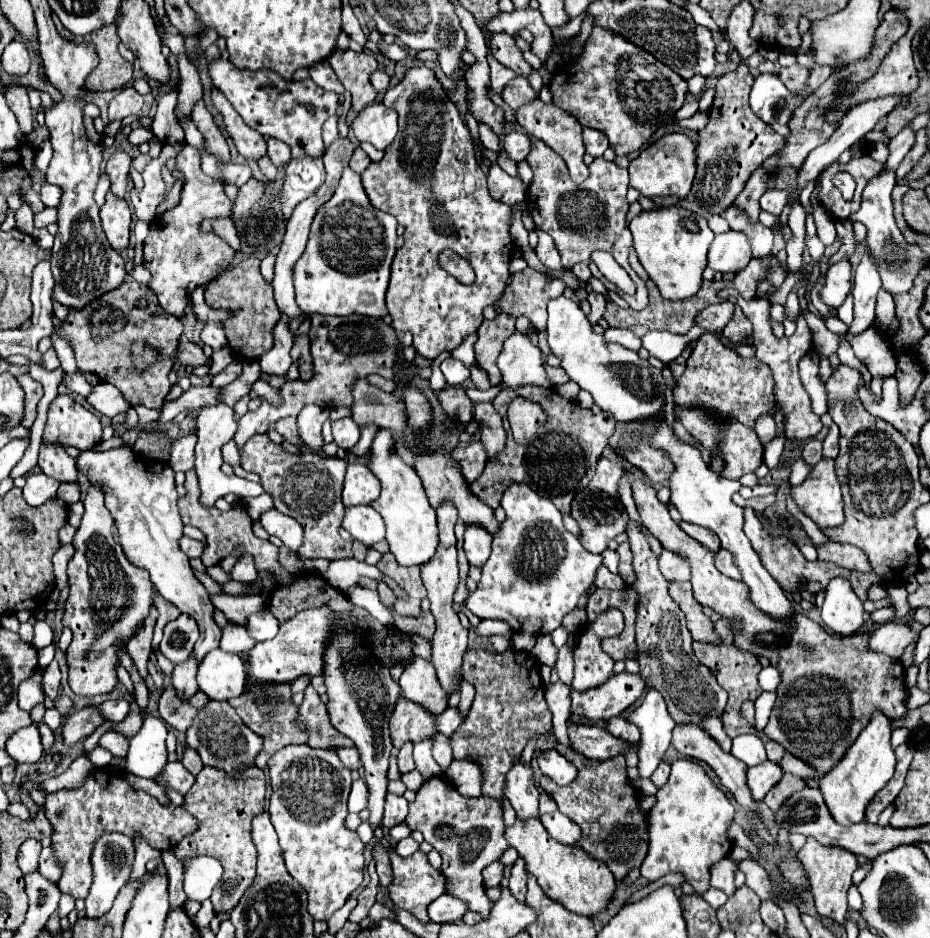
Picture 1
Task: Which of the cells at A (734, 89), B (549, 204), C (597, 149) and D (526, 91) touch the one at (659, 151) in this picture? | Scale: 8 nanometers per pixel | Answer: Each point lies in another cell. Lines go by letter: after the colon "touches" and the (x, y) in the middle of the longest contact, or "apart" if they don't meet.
A: touches (695, 168)
B: touches (628, 177)
C: apart
D: apart

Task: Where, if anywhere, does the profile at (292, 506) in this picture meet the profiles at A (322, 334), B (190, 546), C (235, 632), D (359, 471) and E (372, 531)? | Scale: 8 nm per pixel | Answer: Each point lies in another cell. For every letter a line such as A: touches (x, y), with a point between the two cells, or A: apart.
A: touches (250, 437)
B: apart
C: apart
D: touches (342, 487)
E: touches (342, 516)

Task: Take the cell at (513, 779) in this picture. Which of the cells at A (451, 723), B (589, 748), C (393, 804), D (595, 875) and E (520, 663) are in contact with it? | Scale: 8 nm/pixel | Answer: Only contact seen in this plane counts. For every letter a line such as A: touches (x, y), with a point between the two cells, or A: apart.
A: apart
B: apart
C: apart
D: touches (527, 818)
E: touches (507, 775)

